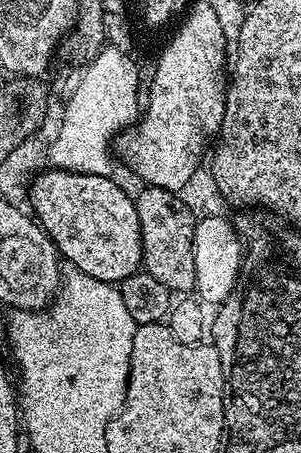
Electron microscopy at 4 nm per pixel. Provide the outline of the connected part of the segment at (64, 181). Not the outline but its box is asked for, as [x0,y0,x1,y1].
[27,167,142,283]

